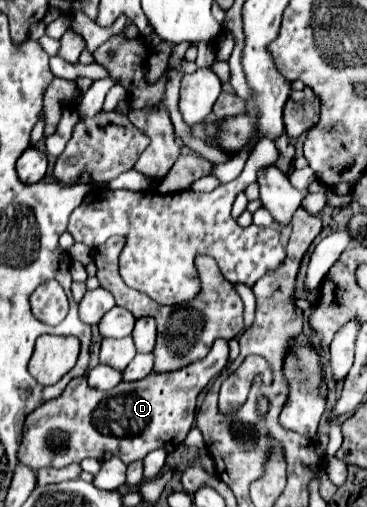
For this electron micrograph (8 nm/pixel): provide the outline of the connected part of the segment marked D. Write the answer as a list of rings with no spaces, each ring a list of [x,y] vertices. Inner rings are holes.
[[[216,340],[208,352],[206,358],[196,360],[176,372],[152,372],[142,380],[136,382],[122,382],[116,388],[108,392],[100,392],[88,386],[86,376],[82,378],[72,378],[66,390],[56,398],[44,402],[40,408],[36,408],[24,424],[24,440],[20,444],[18,458],[22,464],[28,464],[30,468],[62,468],[72,462],[82,462],[84,458],[98,458],[98,460],[108,460],[110,456],[120,456],[122,462],[130,464],[132,460],[144,458],[148,452],[156,448],[166,448],[172,450],[178,446],[188,430],[192,428],[194,422],[194,412],[196,412],[196,398],[204,390],[204,386],[216,378],[228,362],[228,342],[226,340]]]

